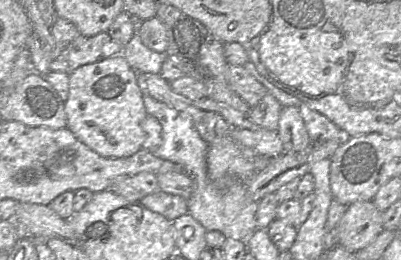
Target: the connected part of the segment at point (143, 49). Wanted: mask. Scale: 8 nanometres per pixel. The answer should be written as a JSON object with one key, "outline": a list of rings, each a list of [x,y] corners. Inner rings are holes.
{"outline":[[[135,32],[131,40],[123,46],[122,56],[137,73],[160,74],[166,53],[155,52],[146,47]]]}

